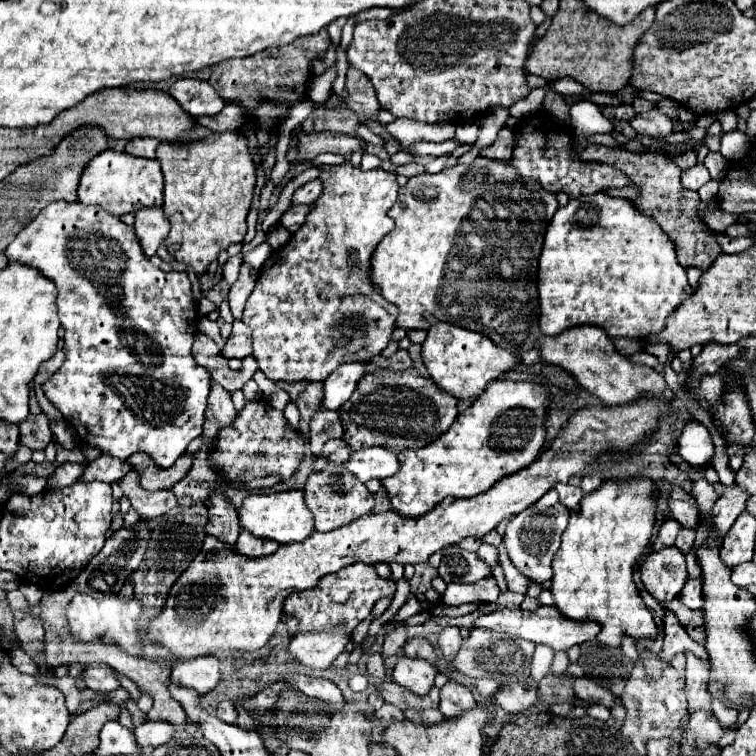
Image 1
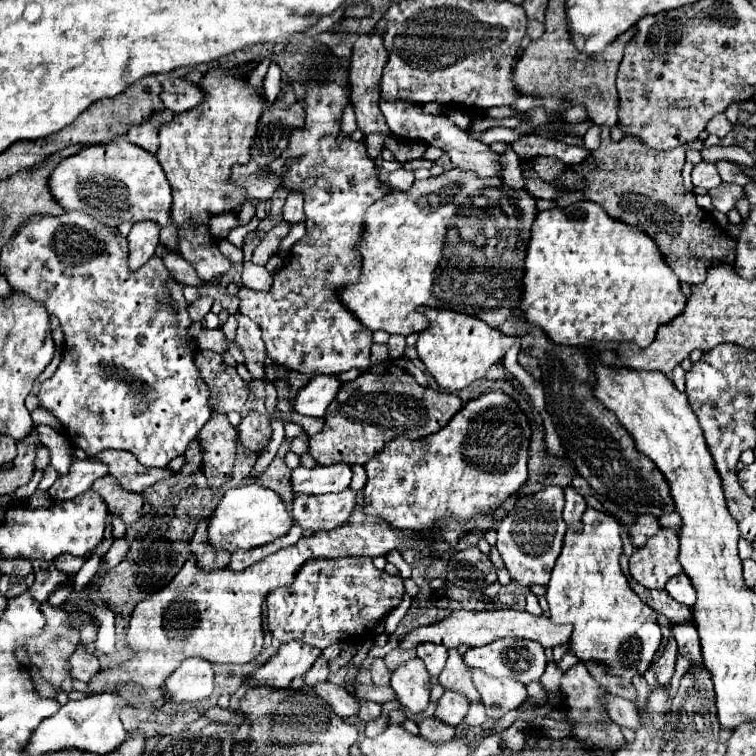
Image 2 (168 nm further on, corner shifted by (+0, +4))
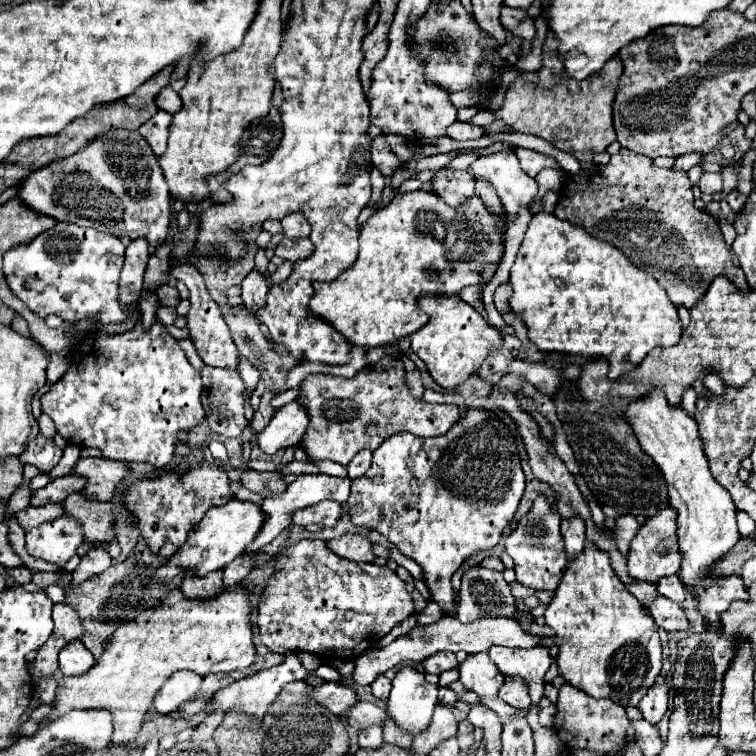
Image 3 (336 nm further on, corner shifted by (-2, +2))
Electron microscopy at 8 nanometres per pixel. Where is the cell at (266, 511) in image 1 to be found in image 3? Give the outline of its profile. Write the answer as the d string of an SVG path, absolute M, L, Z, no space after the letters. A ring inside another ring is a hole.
M232 497L226 505L208 509L204 519L190 531L188 541L180 547L178 553L172 555L166 567L160 567L156 571L154 577L168 583L172 577L176 577L176 567L192 569L196 575L206 575L214 569L224 569L232 559L244 555L246 547L250 547L252 539L256 539L262 525L264 525L264 511L260 505Z

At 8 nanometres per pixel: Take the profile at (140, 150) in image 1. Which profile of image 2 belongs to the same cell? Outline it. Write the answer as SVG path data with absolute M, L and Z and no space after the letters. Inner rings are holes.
M162 109L162 111L154 113L150 121L146 121L142 125L130 127L130 131L126 133L128 139L132 143L140 145L142 149L146 149L148 153L156 153L158 151L158 145L160 145L160 141L158 141L158 129L164 123L164 117L174 117L174 115L168 109Z

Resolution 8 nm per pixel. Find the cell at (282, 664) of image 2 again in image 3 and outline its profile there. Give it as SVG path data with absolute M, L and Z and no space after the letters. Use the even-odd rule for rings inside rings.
M286 653L284 661L280 665L274 665L270 669L262 669L250 677L244 677L244 679L238 679L234 683L230 683L228 687L220 689L216 695L214 695L214 701L212 705L206 709L206 713L212 713L212 711L230 711L230 709L238 709L242 713L248 713L248 715L254 715L258 719L262 719L268 711L268 707L272 705L272 701L278 697L278 693L284 689L284 685L288 683L294 683L294 681L300 681L300 679L308 679L309 676L320 677L326 681L336 681L341 676L338 671L329 665L321 665L317 670L308 672L304 669L304 665L300 663L298 655L296 653Z

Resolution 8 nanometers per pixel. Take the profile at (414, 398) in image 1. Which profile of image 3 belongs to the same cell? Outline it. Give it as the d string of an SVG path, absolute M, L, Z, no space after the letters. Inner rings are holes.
M382 359L358 371L352 379L308 375L300 385L298 397L310 415L310 425L302 439L306 455L310 459L330 459L344 467L358 451L376 451L394 433L408 431L416 437L438 437L460 419L458 405L434 405L414 399L400 359Z

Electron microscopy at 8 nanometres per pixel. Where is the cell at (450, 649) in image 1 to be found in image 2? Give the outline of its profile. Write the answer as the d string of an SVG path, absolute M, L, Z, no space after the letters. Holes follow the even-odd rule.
M456 649L448 651L448 661L446 661L446 667L442 669L438 681L446 689L462 693L470 703L480 703L480 695L478 695L478 691L474 689L474 685L470 681L470 671L464 665L464 661L458 655Z

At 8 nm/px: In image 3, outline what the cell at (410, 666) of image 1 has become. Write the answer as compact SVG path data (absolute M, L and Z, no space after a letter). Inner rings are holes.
M402 667L388 697L388 713L408 733L418 735L432 719L432 711L438 703L438 685L424 679L424 673L414 667Z

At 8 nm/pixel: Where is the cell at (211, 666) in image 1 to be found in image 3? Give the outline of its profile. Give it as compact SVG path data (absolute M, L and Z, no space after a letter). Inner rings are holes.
M178 671L156 693L154 709L162 715L178 711L182 703L194 699L200 693L200 685L202 685L202 675L196 675L194 671Z

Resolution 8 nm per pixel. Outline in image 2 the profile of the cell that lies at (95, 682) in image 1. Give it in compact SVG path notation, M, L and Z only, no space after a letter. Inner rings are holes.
M78 645L78 649L70 657L70 675L72 679L80 679L88 683L96 673L100 671L98 659L84 649L84 645Z

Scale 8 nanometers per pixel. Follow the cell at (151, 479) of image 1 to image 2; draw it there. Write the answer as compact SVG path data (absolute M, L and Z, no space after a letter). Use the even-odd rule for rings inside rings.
M104 451L98 453L94 459L108 465L108 475L112 475L122 489L134 493L144 491L146 487L154 485L160 479L172 477L172 471L168 469L146 469L144 465L138 463L138 459L132 453Z

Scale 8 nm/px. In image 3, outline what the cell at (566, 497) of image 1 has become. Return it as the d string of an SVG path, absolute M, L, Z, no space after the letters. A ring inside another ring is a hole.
M562 519L562 537L566 543L566 555L572 559L584 549L584 523L580 523L580 519Z

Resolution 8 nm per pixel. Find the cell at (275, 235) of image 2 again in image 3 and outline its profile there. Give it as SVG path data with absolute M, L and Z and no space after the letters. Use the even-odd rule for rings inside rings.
M254 269L242 281L242 301L250 311L256 311L266 303L266 295L268 295L268 281L264 273Z

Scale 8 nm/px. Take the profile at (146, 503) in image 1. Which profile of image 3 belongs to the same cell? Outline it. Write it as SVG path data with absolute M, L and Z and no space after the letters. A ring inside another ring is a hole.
M76 491L64 501L64 513L76 517L84 525L86 541L112 541L116 537L112 501L100 503L88 499L84 491Z

